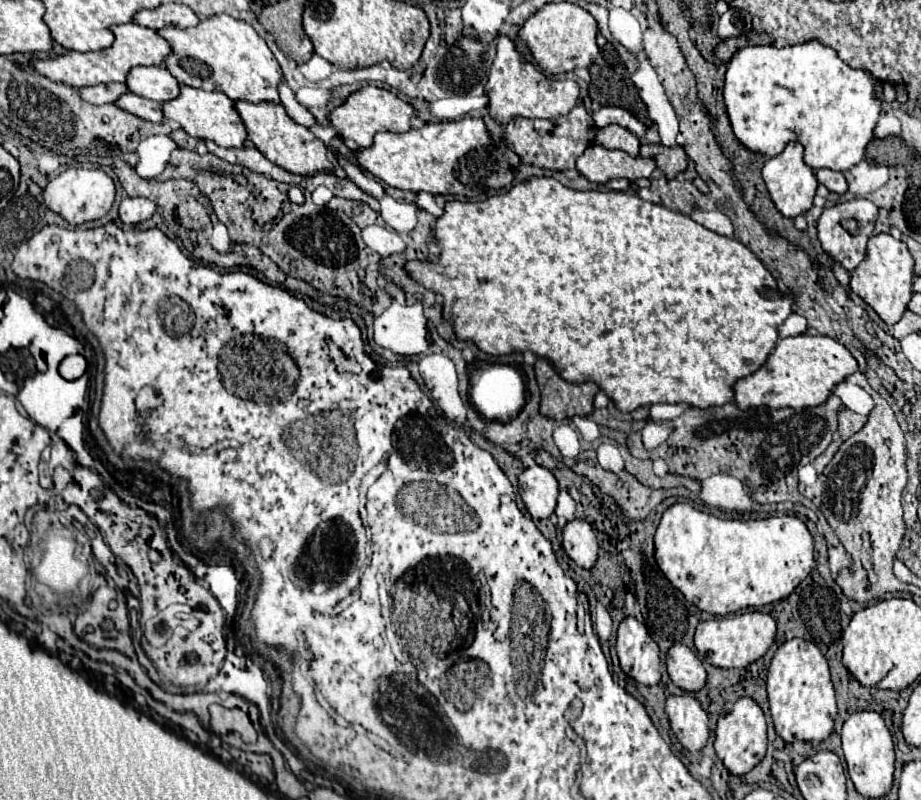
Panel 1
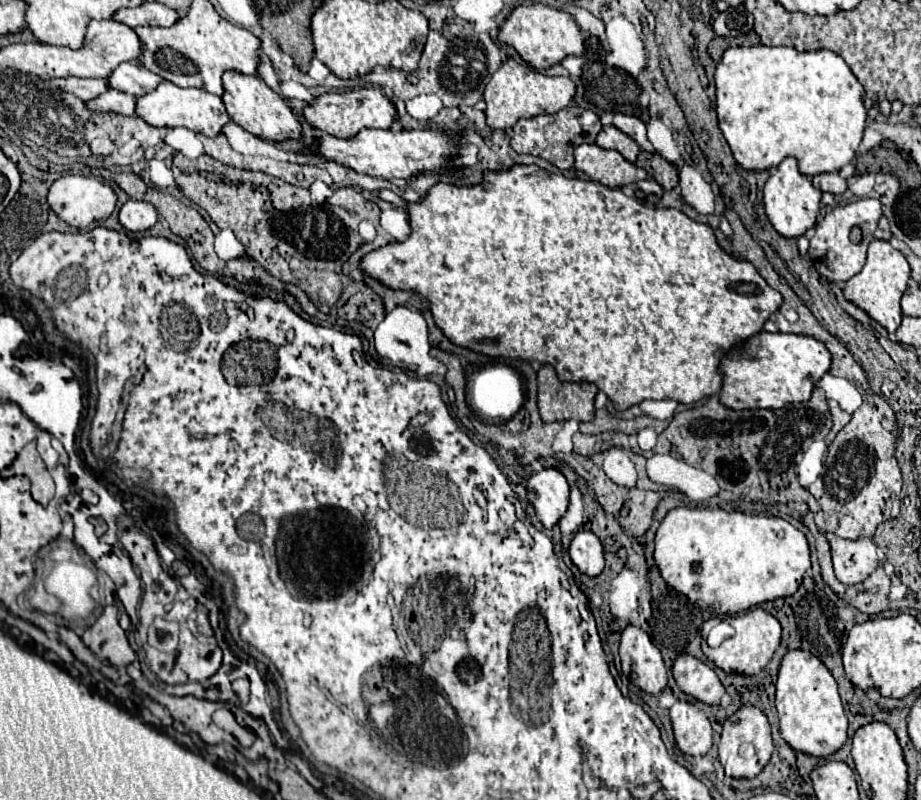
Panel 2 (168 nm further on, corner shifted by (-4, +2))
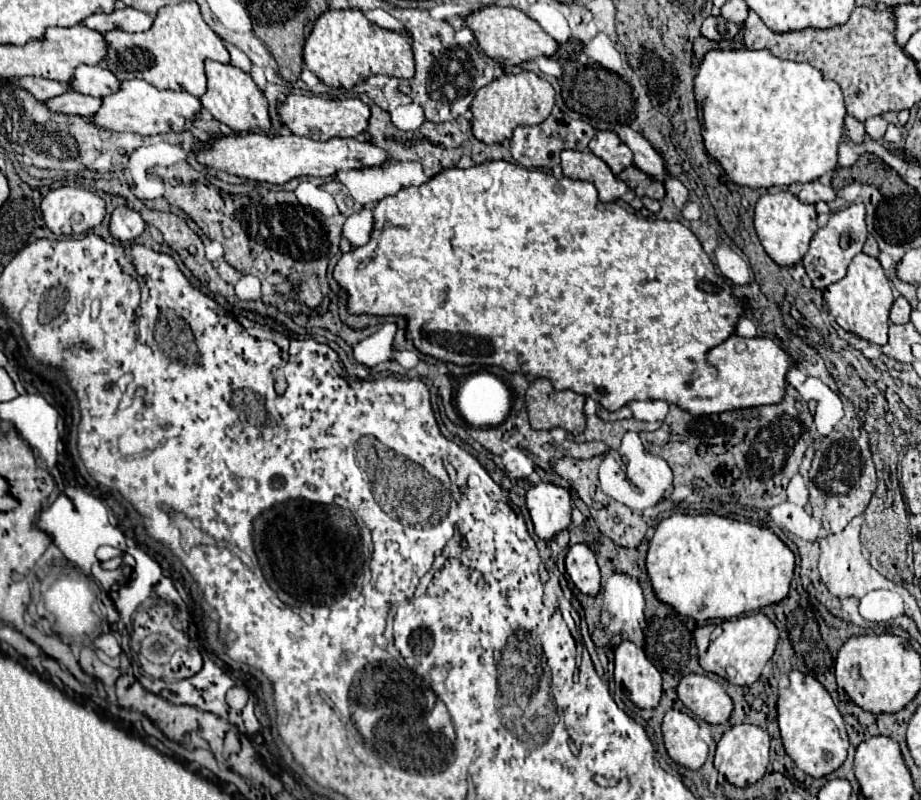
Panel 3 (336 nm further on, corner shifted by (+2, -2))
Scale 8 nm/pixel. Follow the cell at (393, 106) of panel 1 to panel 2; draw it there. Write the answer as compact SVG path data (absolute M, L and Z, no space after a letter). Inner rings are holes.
M353 89L345 93L323 93L315 97L315 101L303 109L303 117L311 127L327 135L351 139L365 127L389 129L389 125L395 121L395 105L379 89Z

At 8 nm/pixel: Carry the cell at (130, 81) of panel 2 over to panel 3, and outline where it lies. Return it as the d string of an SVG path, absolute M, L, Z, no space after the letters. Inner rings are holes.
M103 65L79 67L79 71L75 71L75 83L71 83L75 91L91 97L107 97L119 91L119 85L121 81L115 77L115 73Z

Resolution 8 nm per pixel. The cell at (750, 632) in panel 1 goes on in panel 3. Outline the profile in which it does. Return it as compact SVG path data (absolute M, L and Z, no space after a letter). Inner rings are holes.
M761 613L737 617L733 621L723 621L721 627L723 627L723 633L715 641L709 641L709 633L713 631L711 625L699 627L695 631L695 643L697 643L697 651L699 651L699 665L709 673L715 673L715 675L727 679L733 685L751 685L751 683L755 683L759 679L765 663L773 657L773 651L775 651L777 639L779 639L777 627Z

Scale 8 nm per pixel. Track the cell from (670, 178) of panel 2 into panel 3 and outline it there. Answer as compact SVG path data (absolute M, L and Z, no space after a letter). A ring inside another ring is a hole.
M629 165L627 169L623 169L617 177L623 179L623 181L627 181L629 187L631 187L639 197L641 197L641 195L647 195L647 197L659 199L659 201L665 197L665 187L663 187L663 183L657 181L657 179L653 179L651 175L643 173L643 171L637 169L635 165Z

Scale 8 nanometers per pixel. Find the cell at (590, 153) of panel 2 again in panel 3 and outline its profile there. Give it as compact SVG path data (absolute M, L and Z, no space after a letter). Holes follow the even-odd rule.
M563 151L561 167L569 179L593 181L601 201L617 201L629 191L629 185L617 179L609 165L591 151Z

